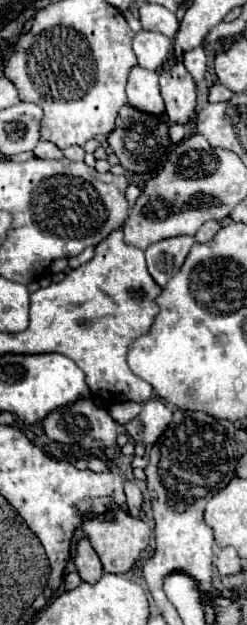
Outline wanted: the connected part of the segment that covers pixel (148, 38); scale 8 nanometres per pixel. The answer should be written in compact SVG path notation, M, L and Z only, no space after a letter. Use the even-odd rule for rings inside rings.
M140 31L134 35L132 49L138 57L138 65L156 71L170 53L170 39L156 31Z

